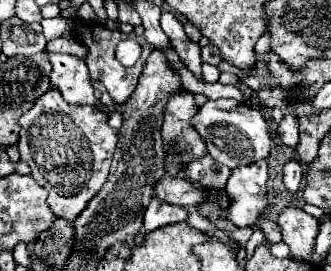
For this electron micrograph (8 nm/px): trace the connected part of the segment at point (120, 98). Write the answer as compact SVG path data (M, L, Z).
M78 24L76 26L76 38L82 42L82 46L86 46L86 50L88 50L88 54L86 54L86 64L88 64L88 70L90 70L90 74L92 74L92 80L94 82L100 82L104 88L106 88L106 92L112 96L112 100L116 102L116 104L124 104L128 98L130 98L130 94L134 92L134 88L136 88L136 84L138 84L138 78L140 78L140 74L142 74L142 68L144 68L144 64L146 64L146 60L148 60L148 56L152 54L152 46L146 42L146 38L142 36L142 38L138 38L138 42L142 44L142 56L138 58L138 62L132 66L132 68L126 68L126 66L122 66L118 60L116 60L116 56L114 56L114 50L116 50L116 46L118 46L118 42L122 40L122 38L126 38L126 34L122 34L122 32L118 32L118 30L112 30L112 40L94 40L92 38L92 30L88 28L88 26L84 26L84 24Z

